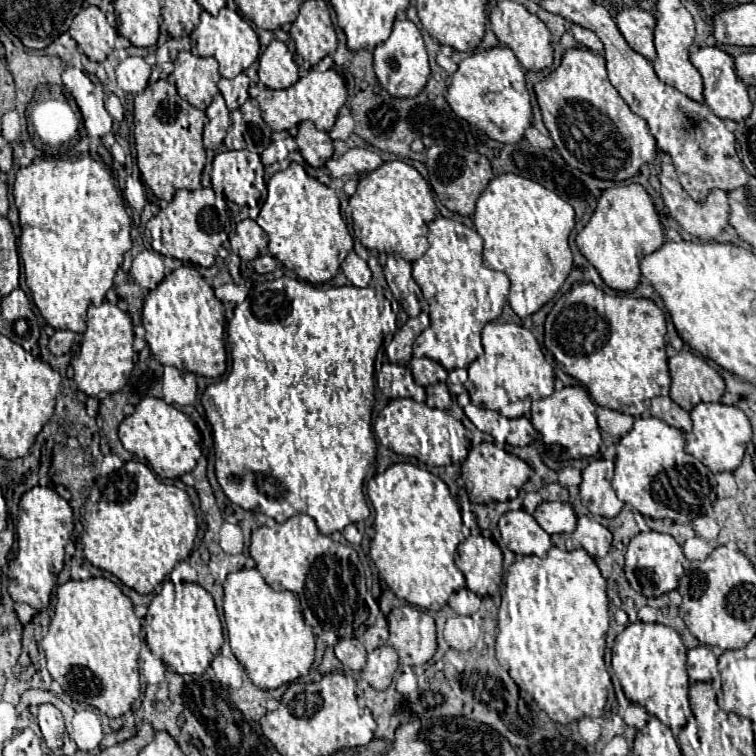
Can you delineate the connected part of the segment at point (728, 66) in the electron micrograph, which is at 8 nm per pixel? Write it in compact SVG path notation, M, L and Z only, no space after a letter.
M705 46L705 48L693 48L691 52L691 62L693 66L701 72L703 76L703 96L705 96L705 104L719 116L719 118L729 118L729 120L743 120L751 114L751 100L747 94L747 86L743 84L743 80L735 74L735 62L733 58L723 52L717 46Z

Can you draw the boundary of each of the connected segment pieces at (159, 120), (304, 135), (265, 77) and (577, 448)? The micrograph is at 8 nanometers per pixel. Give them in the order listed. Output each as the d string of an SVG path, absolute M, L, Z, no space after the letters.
M167 80L149 84L134 99L133 134L137 150L137 166L143 182L153 194L169 202L175 190L201 188L201 172L205 166L205 148L201 142L207 114L187 100L179 98L177 88Z
M303 120L297 126L295 142L297 142L299 152L305 158L305 162L313 168L323 166L333 156L333 140L329 138L327 132L317 130L313 122Z
M273 40L259 58L259 80L267 88L289 88L299 80L299 68L279 40Z
M567 386L547 398L535 400L531 406L531 422L539 430L543 444L549 448L557 448L557 452L553 454L557 454L559 460L587 458L597 454L601 446L595 404L591 402L589 392L583 386Z

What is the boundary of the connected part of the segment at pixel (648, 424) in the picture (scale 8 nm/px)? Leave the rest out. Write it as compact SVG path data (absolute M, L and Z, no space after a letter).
M649 416L635 418L635 426L617 444L613 490L617 498L649 518L669 518L687 524L703 512L703 502L713 490L709 468L685 452L681 430Z

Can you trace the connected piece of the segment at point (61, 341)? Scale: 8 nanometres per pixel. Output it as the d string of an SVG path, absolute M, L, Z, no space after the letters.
M55 330L55 334L49 340L49 350L55 356L65 354L77 342L77 338L79 338L77 332L71 332L71 330Z

